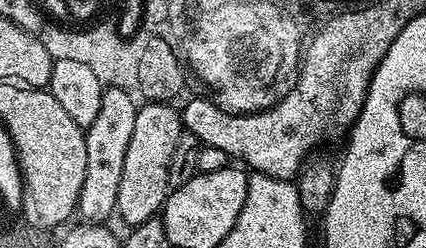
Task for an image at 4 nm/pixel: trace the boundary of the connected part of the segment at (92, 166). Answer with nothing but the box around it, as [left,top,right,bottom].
[77,86,139,224]

